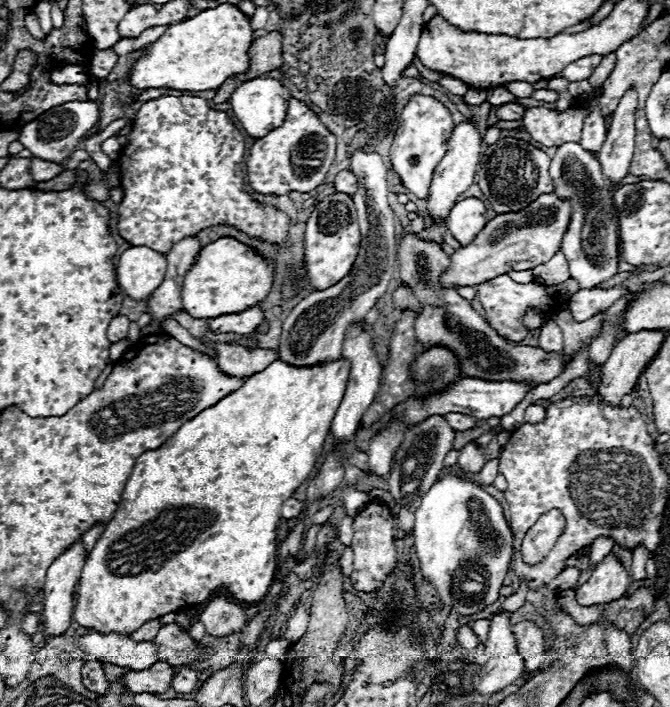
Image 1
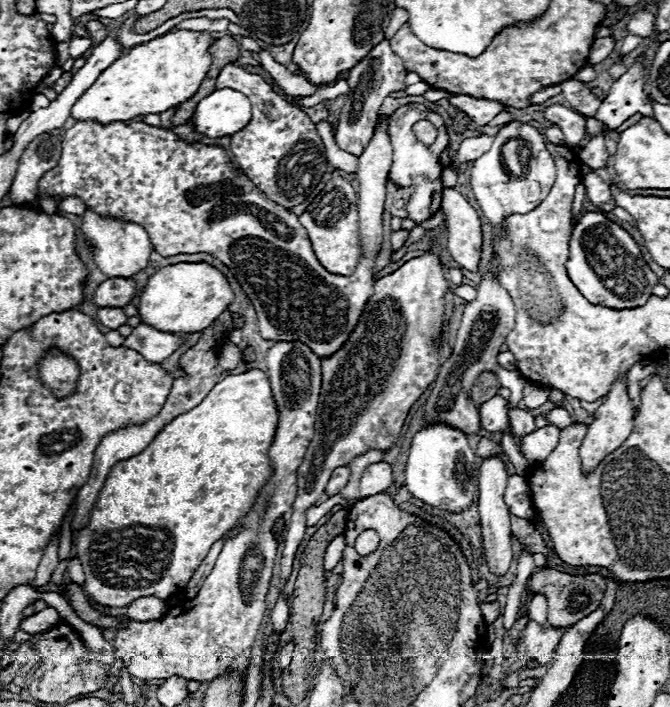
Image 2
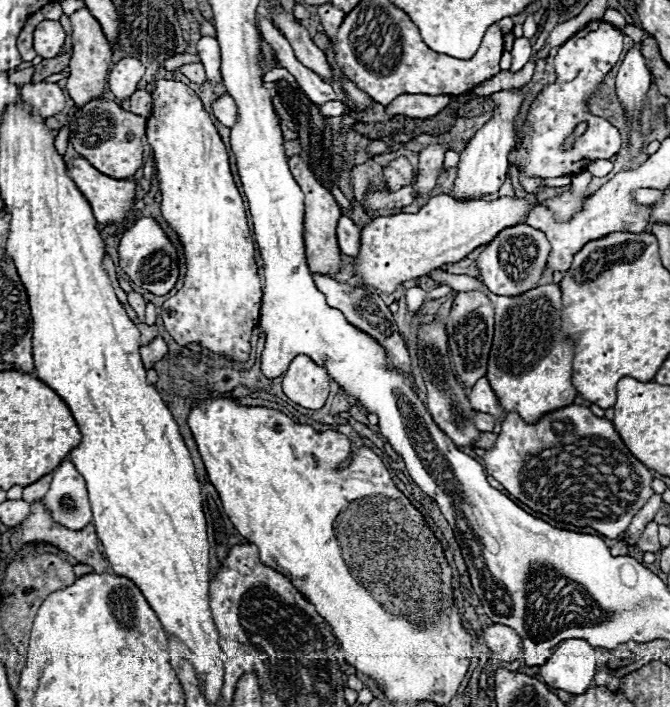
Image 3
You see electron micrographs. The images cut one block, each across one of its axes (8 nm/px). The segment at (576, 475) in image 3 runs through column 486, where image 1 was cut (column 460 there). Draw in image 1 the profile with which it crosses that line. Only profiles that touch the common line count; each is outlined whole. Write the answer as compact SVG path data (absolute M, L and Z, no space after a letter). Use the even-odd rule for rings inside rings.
M476 440L468 442L462 450L460 450L460 456L458 456L458 462L456 462L456 468L466 474L466 472L480 472L486 464L486 456L484 456L484 450L478 448Z

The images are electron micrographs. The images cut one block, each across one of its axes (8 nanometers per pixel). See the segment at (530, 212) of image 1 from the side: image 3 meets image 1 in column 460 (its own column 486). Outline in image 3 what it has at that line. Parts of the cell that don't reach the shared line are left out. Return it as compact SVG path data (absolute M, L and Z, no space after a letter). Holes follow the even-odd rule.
M518 224L512 228L504 228L478 256L476 264L480 270L480 280L500 296L516 296L520 292L526 292L528 288L536 288L538 280L542 278L546 260L548 260L548 240L544 232L528 226Z

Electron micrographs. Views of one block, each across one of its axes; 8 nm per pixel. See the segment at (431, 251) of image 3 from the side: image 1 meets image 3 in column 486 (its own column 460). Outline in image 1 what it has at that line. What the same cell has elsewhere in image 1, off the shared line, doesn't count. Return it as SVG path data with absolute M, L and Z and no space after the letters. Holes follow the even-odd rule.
M480 198L460 200L448 214L448 230L460 244L470 244L486 222L486 204Z

